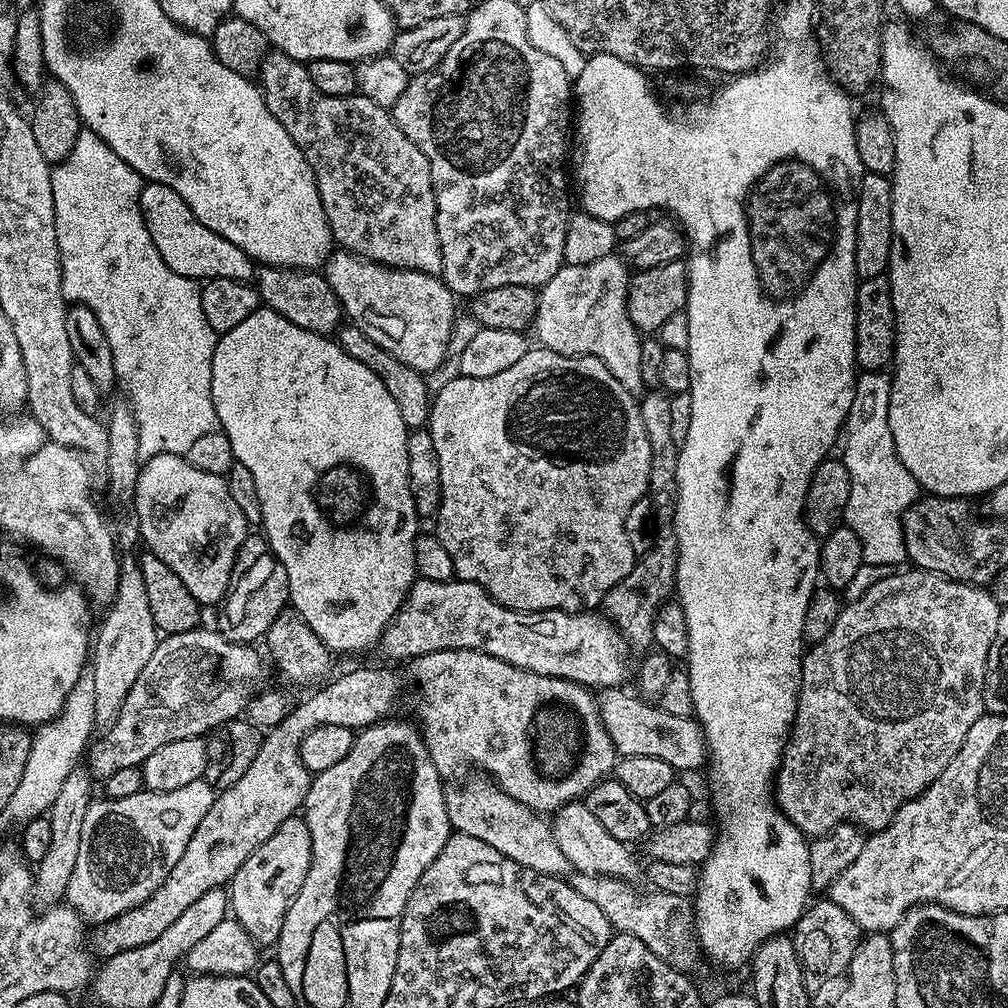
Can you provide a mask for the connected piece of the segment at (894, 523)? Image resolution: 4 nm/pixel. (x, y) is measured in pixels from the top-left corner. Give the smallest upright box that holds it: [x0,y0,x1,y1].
[842,371,922,570]

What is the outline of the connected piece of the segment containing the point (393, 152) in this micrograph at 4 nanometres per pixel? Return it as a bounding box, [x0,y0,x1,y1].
[258,50,442,276]

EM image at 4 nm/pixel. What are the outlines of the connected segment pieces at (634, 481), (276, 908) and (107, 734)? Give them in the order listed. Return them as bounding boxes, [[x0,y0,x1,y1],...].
[[426,346,650,612],[230,815,312,945],[86,626,264,782]]

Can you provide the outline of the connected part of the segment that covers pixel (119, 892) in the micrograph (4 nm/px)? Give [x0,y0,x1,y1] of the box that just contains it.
[66,778,217,926]

